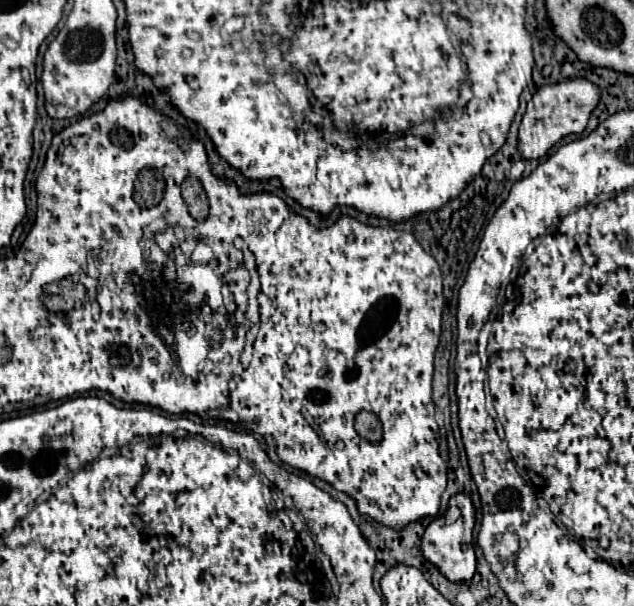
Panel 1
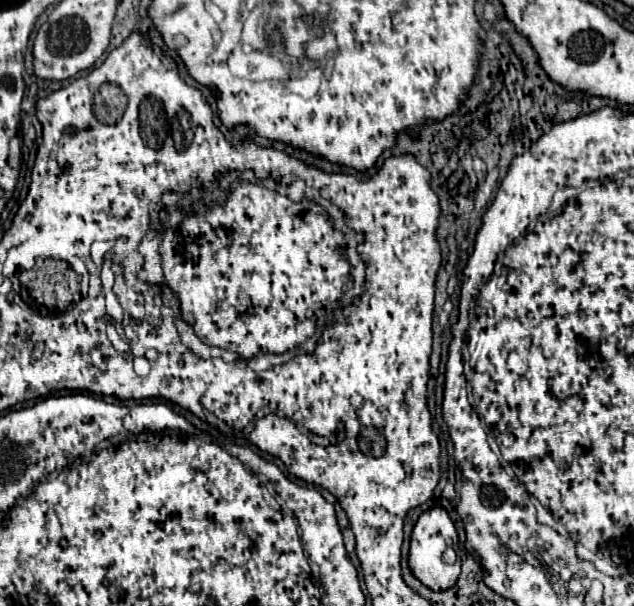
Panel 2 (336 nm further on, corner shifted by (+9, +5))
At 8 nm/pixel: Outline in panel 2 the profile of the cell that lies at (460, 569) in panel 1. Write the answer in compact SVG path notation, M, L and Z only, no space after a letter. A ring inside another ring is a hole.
M436 506L436 508L430 508L426 510L414 530L412 530L412 538L410 538L410 558L408 558L408 564L414 572L414 576L426 584L428 588L432 590L446 590L446 588L452 588L460 576L460 560L456 560L454 564L446 564L442 560L442 554L444 550L452 546L456 552L458 552L458 532L454 528L454 522L450 520L448 512L442 508L442 506Z

